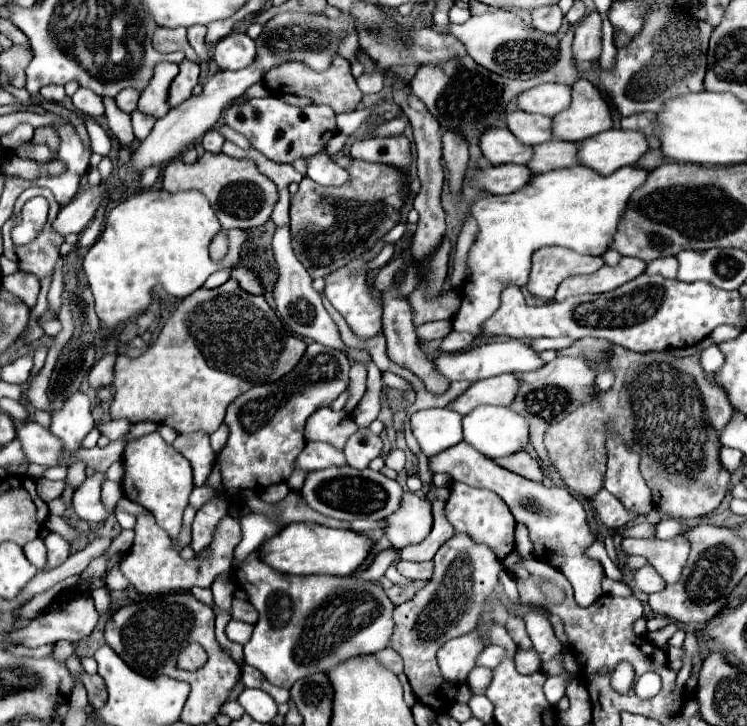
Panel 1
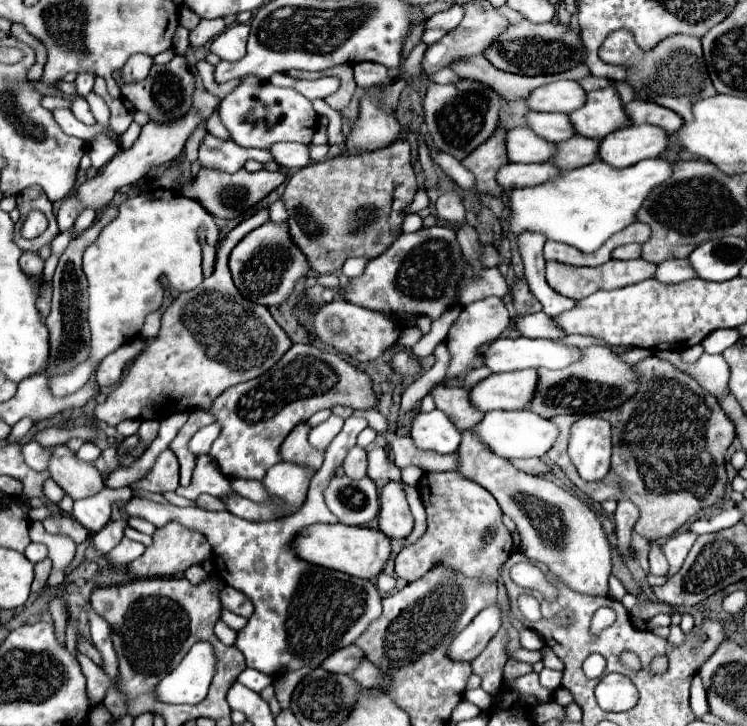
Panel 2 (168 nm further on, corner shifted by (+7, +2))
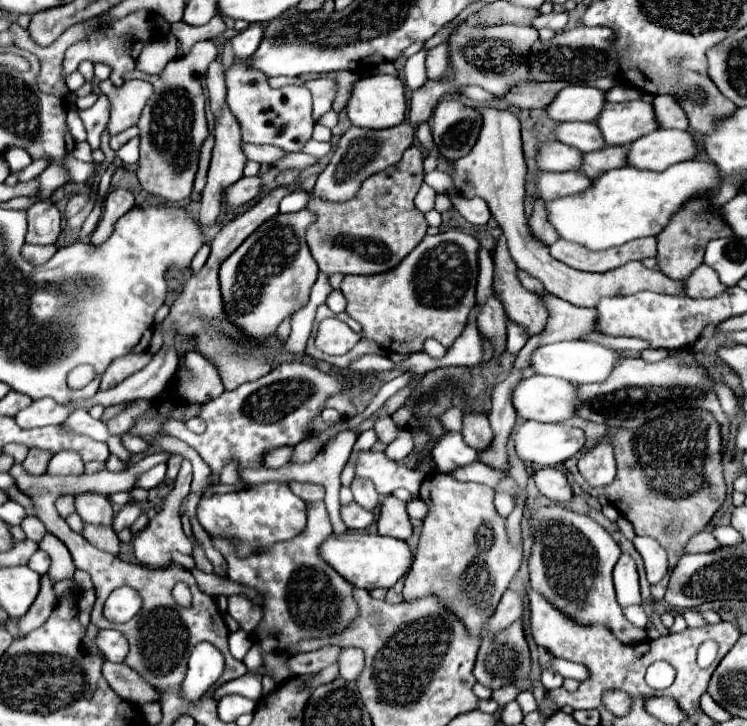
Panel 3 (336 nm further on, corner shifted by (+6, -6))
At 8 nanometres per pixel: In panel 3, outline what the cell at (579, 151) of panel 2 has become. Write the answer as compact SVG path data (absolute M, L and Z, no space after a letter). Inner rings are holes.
M606 147L600 151L592 151L584 155L582 171L590 179L598 179L602 173L610 169L618 169L626 165L626 149L628 147Z

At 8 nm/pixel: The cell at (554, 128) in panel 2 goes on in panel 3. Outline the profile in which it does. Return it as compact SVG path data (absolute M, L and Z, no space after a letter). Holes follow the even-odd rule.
M560 123L556 127L556 137L566 145L582 149L582 153L606 147L606 141L602 141L602 133L598 133L596 123Z

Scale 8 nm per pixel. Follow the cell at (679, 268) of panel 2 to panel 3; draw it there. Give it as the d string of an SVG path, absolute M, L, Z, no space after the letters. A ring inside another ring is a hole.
M700 265L684 281L684 285L686 285L686 295L688 297L698 297L698 299L716 297L718 293L726 293L726 289L728 289L718 281L718 273L714 273L714 269L710 269L708 265Z

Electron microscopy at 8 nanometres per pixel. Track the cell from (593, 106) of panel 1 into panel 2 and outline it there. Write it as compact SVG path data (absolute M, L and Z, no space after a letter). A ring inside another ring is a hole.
M613 87L589 91L585 105L569 113L569 119L573 121L573 129L577 135L585 133L583 137L591 139L601 139L613 129L625 127L627 123L621 99L617 97Z

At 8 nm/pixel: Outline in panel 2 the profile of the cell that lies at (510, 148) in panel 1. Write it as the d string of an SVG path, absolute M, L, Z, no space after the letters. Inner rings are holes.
M527 127L507 129L505 149L511 163L545 163L555 153L553 143L543 141Z

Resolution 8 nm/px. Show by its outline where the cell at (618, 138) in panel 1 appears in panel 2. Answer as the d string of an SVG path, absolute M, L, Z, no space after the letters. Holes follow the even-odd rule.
M629 125L599 141L599 159L621 169L643 159L657 157L667 145L669 139L663 129L653 125Z

